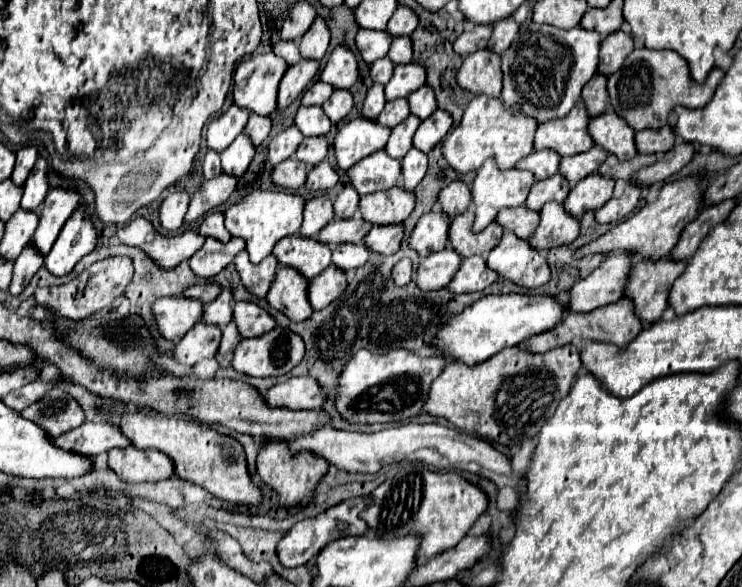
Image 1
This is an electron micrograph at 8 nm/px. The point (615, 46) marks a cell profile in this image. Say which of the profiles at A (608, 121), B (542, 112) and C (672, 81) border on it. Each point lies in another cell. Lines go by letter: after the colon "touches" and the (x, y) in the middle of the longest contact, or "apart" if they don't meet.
A: apart
B: touches (599, 54)
C: touches (621, 64)

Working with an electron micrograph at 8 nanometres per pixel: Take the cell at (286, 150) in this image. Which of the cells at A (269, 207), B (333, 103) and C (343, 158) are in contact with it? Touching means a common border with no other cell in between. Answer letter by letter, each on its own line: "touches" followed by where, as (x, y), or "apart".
A: apart
B: apart
C: apart

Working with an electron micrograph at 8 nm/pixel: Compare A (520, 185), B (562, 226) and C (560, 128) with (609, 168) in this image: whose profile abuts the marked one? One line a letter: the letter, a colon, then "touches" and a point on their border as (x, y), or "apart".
A: apart
B: apart
C: apart

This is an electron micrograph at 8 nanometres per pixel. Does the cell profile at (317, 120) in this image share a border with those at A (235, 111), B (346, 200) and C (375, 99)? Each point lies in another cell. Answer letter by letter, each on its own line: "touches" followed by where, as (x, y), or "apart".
A: apart
B: apart
C: apart

